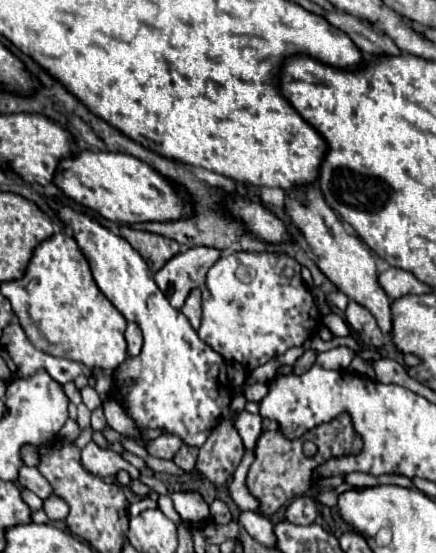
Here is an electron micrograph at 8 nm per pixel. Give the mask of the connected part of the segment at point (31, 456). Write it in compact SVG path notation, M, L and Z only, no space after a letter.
M23 446L21 456L23 456L25 466L37 466L39 464L39 450L35 446Z

